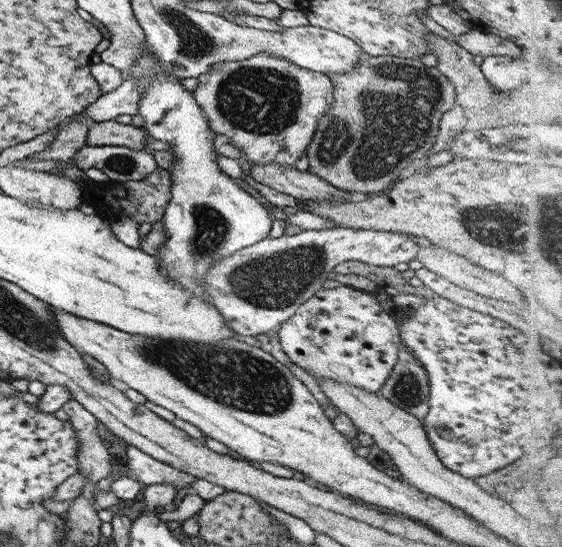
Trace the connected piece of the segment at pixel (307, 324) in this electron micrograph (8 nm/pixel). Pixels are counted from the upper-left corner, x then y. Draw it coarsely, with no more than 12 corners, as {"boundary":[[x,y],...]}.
{"boundary":[[317,290],[278,325],[305,373],[381,390],[400,337],[371,293]]}

